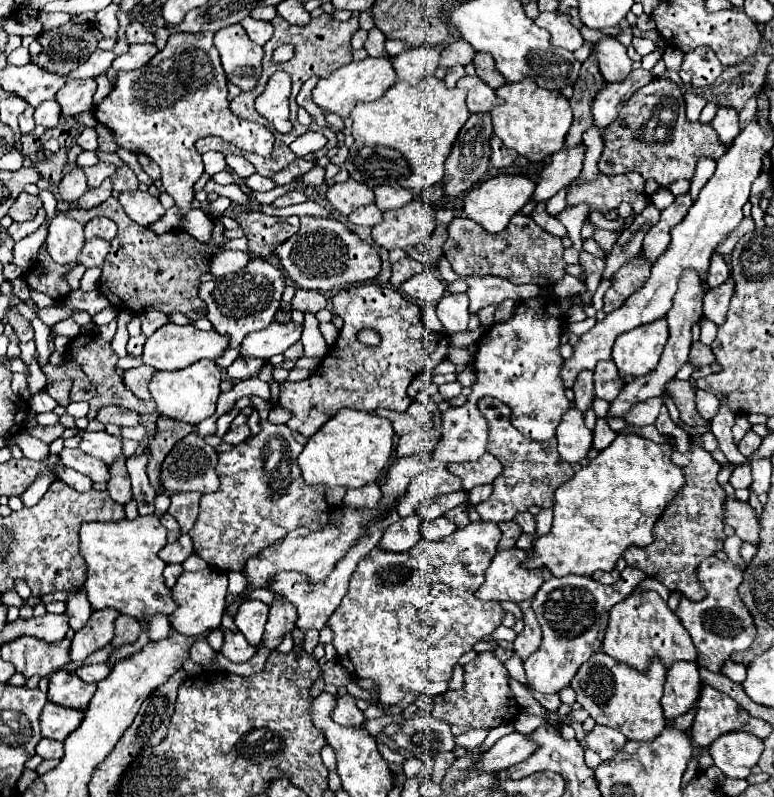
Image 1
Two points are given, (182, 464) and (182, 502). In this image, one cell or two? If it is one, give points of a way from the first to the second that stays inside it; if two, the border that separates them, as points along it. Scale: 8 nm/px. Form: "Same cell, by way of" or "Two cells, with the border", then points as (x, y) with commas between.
Two cells, with the border (170, 496), (177, 493), (188, 492), (197, 492), (202, 494)

